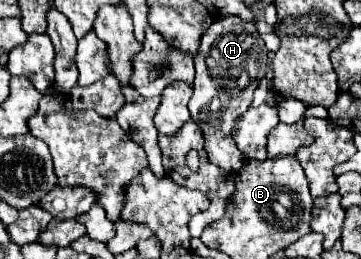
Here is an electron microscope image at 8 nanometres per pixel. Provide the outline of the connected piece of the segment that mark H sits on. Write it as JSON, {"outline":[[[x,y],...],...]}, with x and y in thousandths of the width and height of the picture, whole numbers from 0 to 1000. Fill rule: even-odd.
{"outline":[[[632,62],[604,69],[565,124],[554,154],[548,208],[537,216],[543,301],[537,301],[537,363],[526,378],[526,440],[532,463],[554,479],[571,533],[571,587],[587,633],[615,656],[659,664],[676,633],[676,602],[637,541],[637,510],[670,432],[681,432],[698,402],[698,363],[737,293],[742,263],[742,193],[698,85],[676,85],[670,69]]]}

